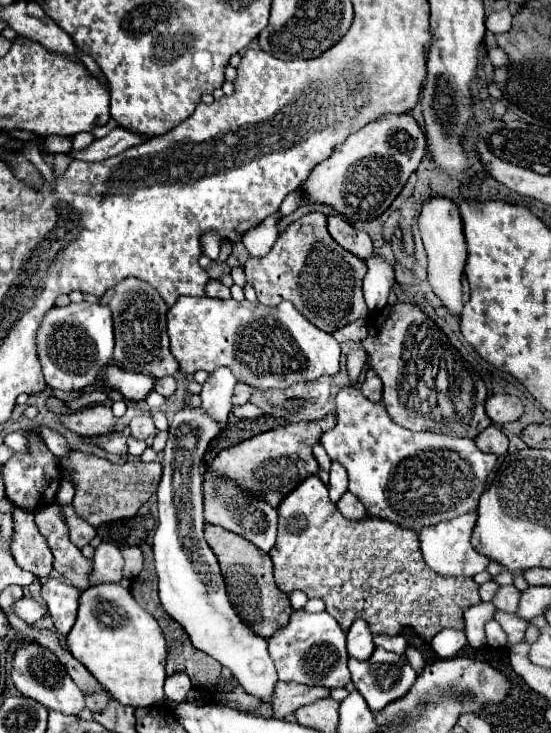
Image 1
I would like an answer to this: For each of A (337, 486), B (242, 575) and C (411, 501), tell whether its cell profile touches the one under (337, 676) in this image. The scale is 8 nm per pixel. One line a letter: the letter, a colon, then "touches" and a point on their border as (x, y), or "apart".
A: apart
B: touches (281, 626)
C: apart

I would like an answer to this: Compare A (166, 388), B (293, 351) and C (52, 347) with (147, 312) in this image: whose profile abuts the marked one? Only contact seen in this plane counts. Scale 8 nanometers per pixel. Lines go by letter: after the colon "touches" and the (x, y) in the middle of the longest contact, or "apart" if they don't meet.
A: touches (164, 376)
B: touches (168, 341)
C: touches (113, 333)

